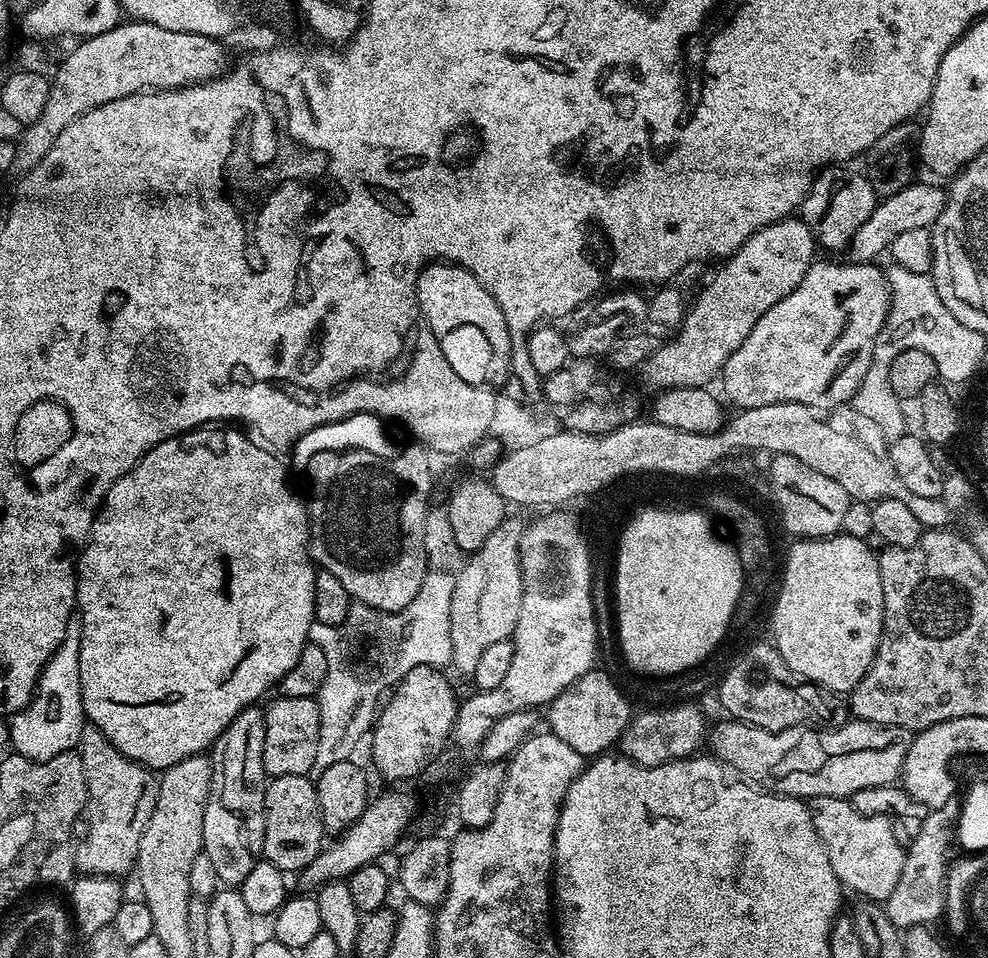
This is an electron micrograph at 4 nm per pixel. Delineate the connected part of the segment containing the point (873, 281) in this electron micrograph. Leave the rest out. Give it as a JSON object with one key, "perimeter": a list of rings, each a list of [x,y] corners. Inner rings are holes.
{"perimeter":[[[817,259],[806,270],[800,285],[794,290],[790,290],[790,294],[786,294],[786,298],[782,298],[782,302],[774,302],[774,306],[770,306],[770,310],[766,310],[766,314],[762,314],[762,318],[758,318],[758,322],[754,326],[754,330],[750,330],[746,342],[742,342],[742,346],[738,346],[738,350],[734,350],[734,354],[730,354],[730,358],[724,363],[722,381],[724,380],[725,394],[737,404],[737,409],[769,406],[770,403],[804,403],[806,406],[835,408],[837,405],[847,405],[855,397],[862,378],[866,378],[866,370],[870,370],[876,339],[882,330],[884,319],[888,317],[892,295],[888,289],[888,277],[885,269],[883,267],[880,269],[879,263],[843,263],[835,264],[832,260]]]}

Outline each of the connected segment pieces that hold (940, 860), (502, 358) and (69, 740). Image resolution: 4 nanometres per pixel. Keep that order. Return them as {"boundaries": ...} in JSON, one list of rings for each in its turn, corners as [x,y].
{"boundaries":[[[[952,797],[940,808],[931,809],[922,824],[921,833],[914,842],[907,845],[904,853],[902,875],[894,886],[890,898],[884,902],[887,916],[901,930],[909,930],[914,926],[931,925],[945,911],[946,879],[948,857],[947,852],[954,838],[954,825],[959,815],[959,801]]],[[[429,262],[421,268],[416,276],[416,301],[420,307],[420,315],[428,321],[433,337],[445,338],[459,328],[477,328],[482,339],[488,343],[488,352],[480,352],[477,356],[449,355],[450,366],[454,366],[454,374],[462,378],[462,382],[481,386],[497,386],[509,382],[511,373],[510,334],[506,326],[506,318],[498,306],[496,299],[474,278],[470,270],[461,264],[447,262]]],[[[70,626],[54,654],[44,664],[32,701],[11,717],[10,744],[15,755],[31,760],[49,760],[79,745],[86,717],[80,689],[80,629]]]]}

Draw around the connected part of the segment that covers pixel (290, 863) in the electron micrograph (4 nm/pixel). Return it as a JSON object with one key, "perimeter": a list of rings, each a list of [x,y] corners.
{"perimeter":[[[294,774],[271,777],[264,791],[263,859],[278,866],[278,870],[285,874],[300,874],[306,866],[310,866],[310,862],[314,862],[314,858],[318,858],[325,844],[326,833],[315,783],[308,776]]]}

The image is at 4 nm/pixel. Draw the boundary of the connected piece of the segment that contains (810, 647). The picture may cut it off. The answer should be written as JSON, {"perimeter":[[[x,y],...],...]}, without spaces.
{"perimeter":[[[843,534],[823,538],[798,539],[796,552],[790,554],[788,575],[782,586],[779,608],[774,609],[774,626],[770,630],[770,636],[776,648],[782,654],[786,666],[790,670],[794,670],[798,676],[802,676],[804,679],[819,684],[820,687],[827,688],[828,691],[837,694],[851,693],[852,688],[858,686],[858,682],[862,682],[866,670],[870,670],[870,662],[874,662],[874,654],[878,650],[878,642],[884,625],[884,599],[882,598],[882,578],[878,574],[878,556],[875,551],[872,553],[868,546],[870,546],[868,540],[859,540]]]}

